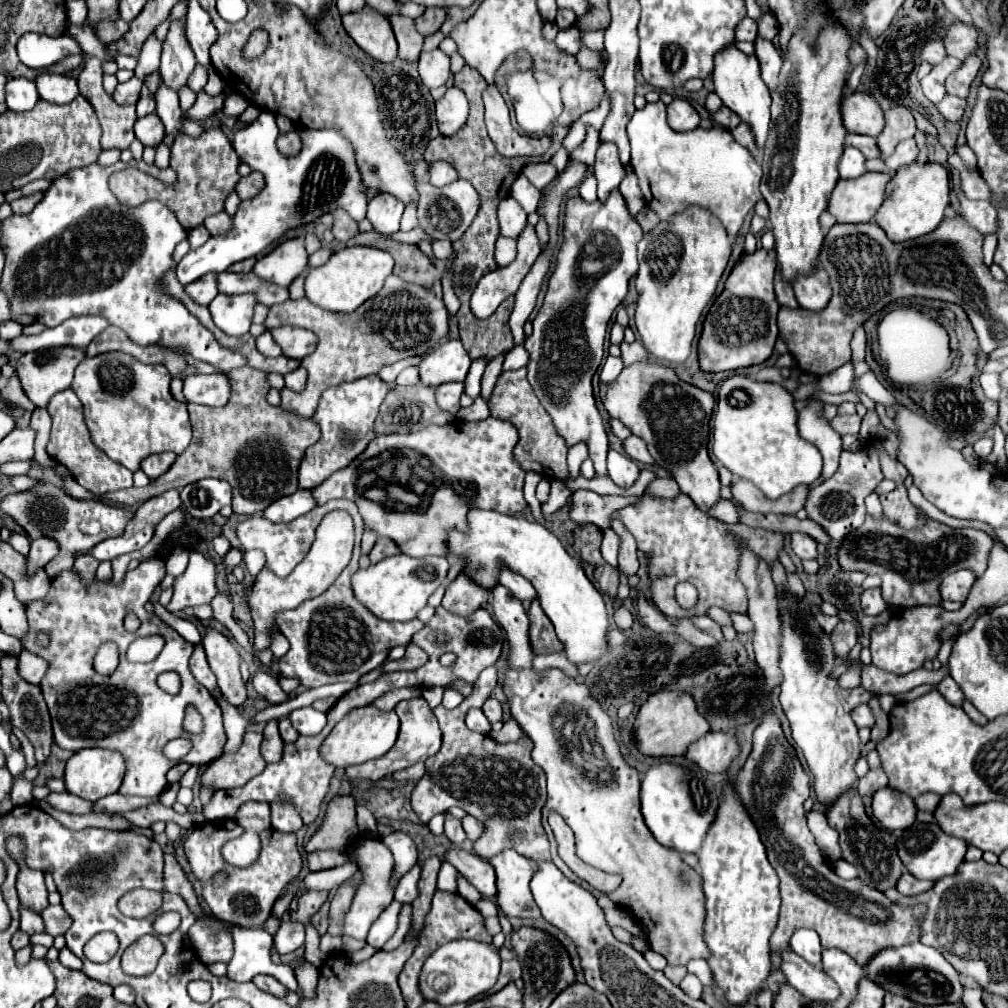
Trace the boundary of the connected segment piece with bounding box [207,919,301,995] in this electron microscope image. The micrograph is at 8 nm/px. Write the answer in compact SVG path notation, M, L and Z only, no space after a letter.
M207 919L207 923L215 929L227 929L235 939L235 957L227 965L227 977L233 981L251 981L255 975L273 975L281 983L301 995L297 987L297 979L287 965L277 965L271 960L273 936L263 927L245 929L245 927L227 927L215 919Z

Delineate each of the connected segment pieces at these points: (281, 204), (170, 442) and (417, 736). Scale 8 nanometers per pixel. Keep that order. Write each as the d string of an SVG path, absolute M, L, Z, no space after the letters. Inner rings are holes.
M261 111L251 125L235 131L233 149L239 153L241 161L267 177L265 189L259 195L241 201L227 233L213 235L203 247L189 251L179 261L177 279L181 285L189 285L207 273L227 271L233 263L247 257L257 257L259 253L271 249L273 243L287 231L315 223L323 213L333 213L339 207L345 209L355 221L365 217L367 195L355 163L355 149L339 129L303 129L303 151L291 157L277 149L277 135L279 129L271 111Z
M103 353L97 357L85 357L85 361L75 371L71 389L85 407L85 423L91 431L93 443L113 461L137 471L145 457L165 451L181 455L191 443L187 405L173 399L169 393L169 383L171 373L163 365L145 365L125 353ZM105 359L117 359L133 373L133 387L123 397L115 397L115 393L111 395L101 383L101 367L105 365Z
M423 697L397 703L395 713L401 719L401 729L399 729L397 743L383 757L385 759L385 765L383 767L377 767L375 761L367 761L367 763L361 763L361 765L349 765L345 769L345 773L347 773L349 779L377 781L377 779L383 779L387 775L393 775L395 771L407 769L407 767L411 767L411 765L415 765L419 761L427 761L429 757L433 757L439 751L439 747L441 747L441 731L439 731L439 725L437 725L437 719L435 719L433 711L429 709L429 705L427 705L427 701Z

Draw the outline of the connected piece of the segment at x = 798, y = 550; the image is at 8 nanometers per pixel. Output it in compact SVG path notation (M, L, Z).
M791 533L791 547L799 559L815 559L817 557L817 541L805 533Z

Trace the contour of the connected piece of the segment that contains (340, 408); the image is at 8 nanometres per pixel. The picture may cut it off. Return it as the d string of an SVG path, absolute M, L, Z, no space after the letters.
M371 375L351 383L341 383L321 395L319 407L313 415L315 423L319 423L321 427L321 439L307 449L299 465L299 489L313 489L321 485L331 473L347 467L365 451L369 441L377 437L375 419L387 391L389 387L377 375Z

